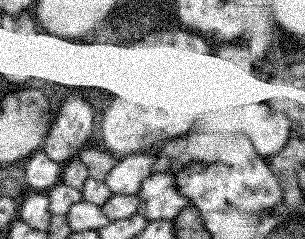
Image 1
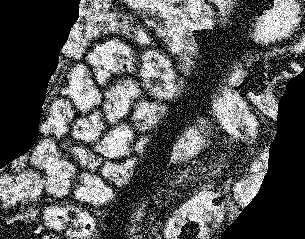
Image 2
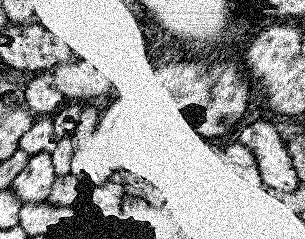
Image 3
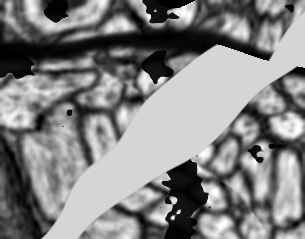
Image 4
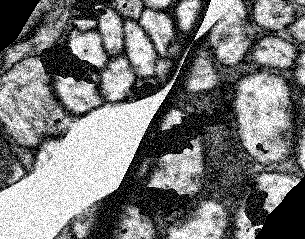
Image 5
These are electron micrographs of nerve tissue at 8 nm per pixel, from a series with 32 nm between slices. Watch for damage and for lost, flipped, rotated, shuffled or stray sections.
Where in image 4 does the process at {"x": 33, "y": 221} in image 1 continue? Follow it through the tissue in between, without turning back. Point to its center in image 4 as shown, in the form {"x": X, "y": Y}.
{"x": 288, "y": 204}

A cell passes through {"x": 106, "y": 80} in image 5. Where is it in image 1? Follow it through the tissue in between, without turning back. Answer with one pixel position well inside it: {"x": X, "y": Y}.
{"x": 119, "y": 232}

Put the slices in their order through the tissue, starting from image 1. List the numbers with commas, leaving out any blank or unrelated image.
1, 3, 4, 2, 5

